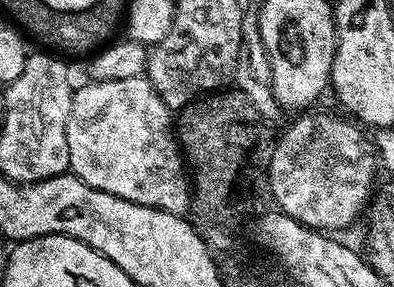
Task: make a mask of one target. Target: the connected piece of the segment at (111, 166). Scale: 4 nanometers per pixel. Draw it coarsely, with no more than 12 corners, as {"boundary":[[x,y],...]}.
{"boundary":[[141,75],[75,90],[69,170],[189,210],[174,117]]}

